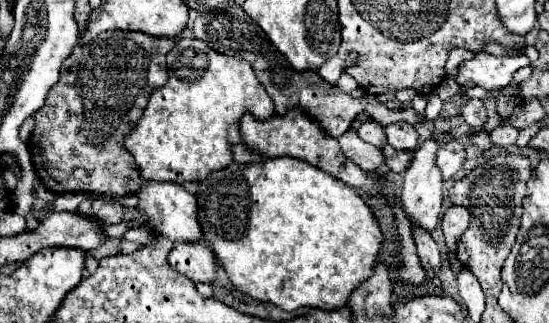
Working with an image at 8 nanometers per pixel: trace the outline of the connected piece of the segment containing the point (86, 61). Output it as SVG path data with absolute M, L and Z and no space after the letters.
M104 31L86 45L76 45L66 57L60 71L60 81L48 91L44 107L34 113L36 127L28 139L34 169L42 185L54 193L72 191L100 191L106 195L128 195L142 187L134 157L122 149L122 139L136 127L150 95L166 85L166 53L174 47L172 39L154 39L152 35L138 31Z

